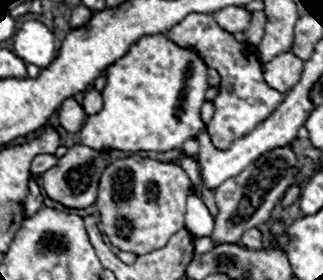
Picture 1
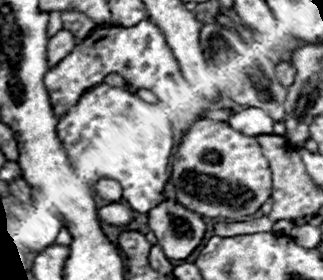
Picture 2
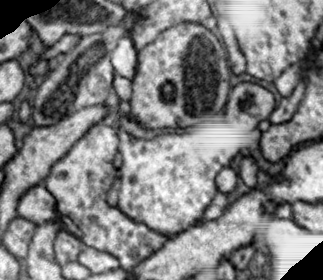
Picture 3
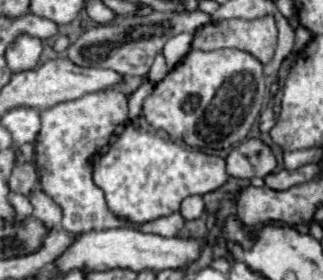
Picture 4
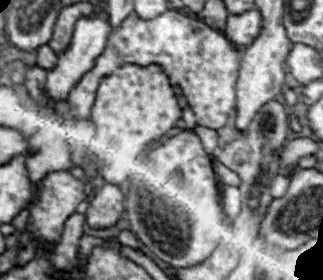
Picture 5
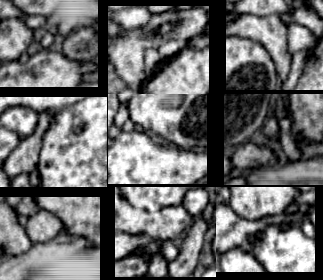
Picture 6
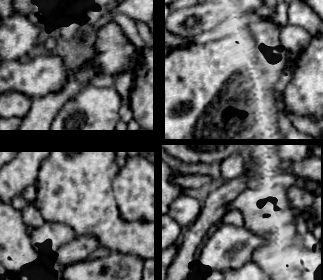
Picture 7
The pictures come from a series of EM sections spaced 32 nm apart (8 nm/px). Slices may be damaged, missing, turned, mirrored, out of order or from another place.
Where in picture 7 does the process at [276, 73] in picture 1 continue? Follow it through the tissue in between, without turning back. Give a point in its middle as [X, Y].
[13, 106]

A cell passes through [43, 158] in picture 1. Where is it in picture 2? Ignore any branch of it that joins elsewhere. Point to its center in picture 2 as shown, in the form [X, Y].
[157, 262]

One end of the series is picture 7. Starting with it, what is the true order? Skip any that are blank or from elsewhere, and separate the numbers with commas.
7, 6, 5, 4, 3, 2, 1

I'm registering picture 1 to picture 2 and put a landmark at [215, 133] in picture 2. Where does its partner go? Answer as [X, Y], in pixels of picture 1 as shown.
[178, 187]

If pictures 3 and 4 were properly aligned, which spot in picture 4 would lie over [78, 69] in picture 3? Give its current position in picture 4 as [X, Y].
[131, 35]

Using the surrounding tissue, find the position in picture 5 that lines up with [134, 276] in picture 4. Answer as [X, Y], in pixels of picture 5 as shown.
[53, 46]

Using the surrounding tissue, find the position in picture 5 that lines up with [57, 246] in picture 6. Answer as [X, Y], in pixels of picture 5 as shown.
[122, 6]

